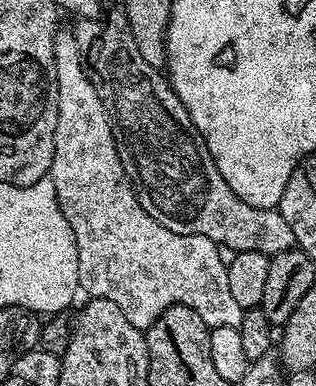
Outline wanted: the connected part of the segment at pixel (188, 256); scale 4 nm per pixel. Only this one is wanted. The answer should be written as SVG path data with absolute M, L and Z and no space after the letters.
M63 31L56 32L54 59L55 70L57 71L57 107L59 110L57 111L57 131L55 132L55 146L53 147L53 163L51 164L49 176L53 187L57 191L57 203L65 215L65 219L69 219L69 227L73 227L73 239L77 239L80 290L84 294L87 292L87 295L91 297L109 299L109 303L117 303L117 307L121 307L125 319L129 319L129 323L133 323L133 327L144 331L164 311L174 305L184 305L193 311L197 311L197 315L201 315L201 319L207 324L207 328L210 330L216 329L217 327L233 327L234 329L238 329L245 310L233 300L233 294L229 291L227 261L225 257L222 257L224 254L221 252L220 246L201 235L177 235L177 231L169 231L169 227L161 227L161 223L157 223L157 219L153 219L153 215L149 215L149 211L145 211L145 207L141 207L141 203L135 198L135 188L131 186L131 181L128 179L125 167L119 158L119 152L115 146L115 133L111 130L111 120L105 111L105 103L101 103L101 95L97 95L97 91L89 79L84 50L81 48L80 42L79 45L75 42L73 34L63 33Z

